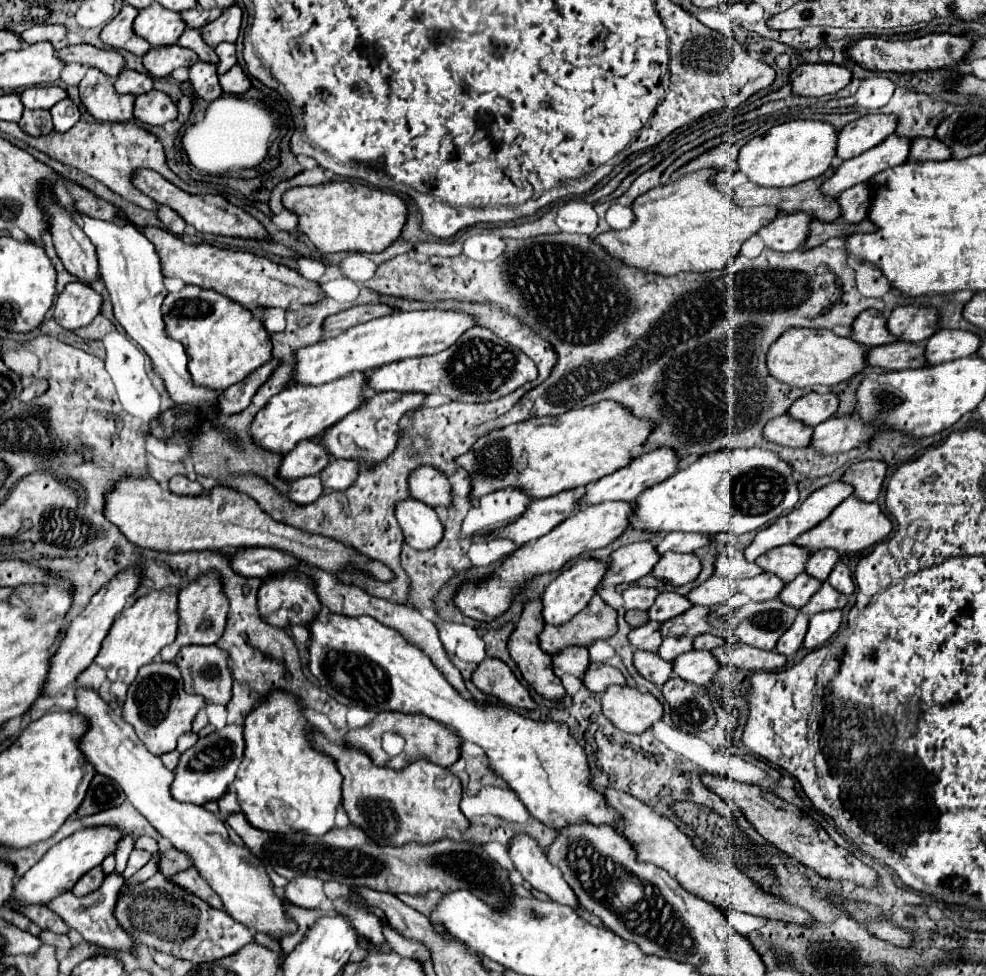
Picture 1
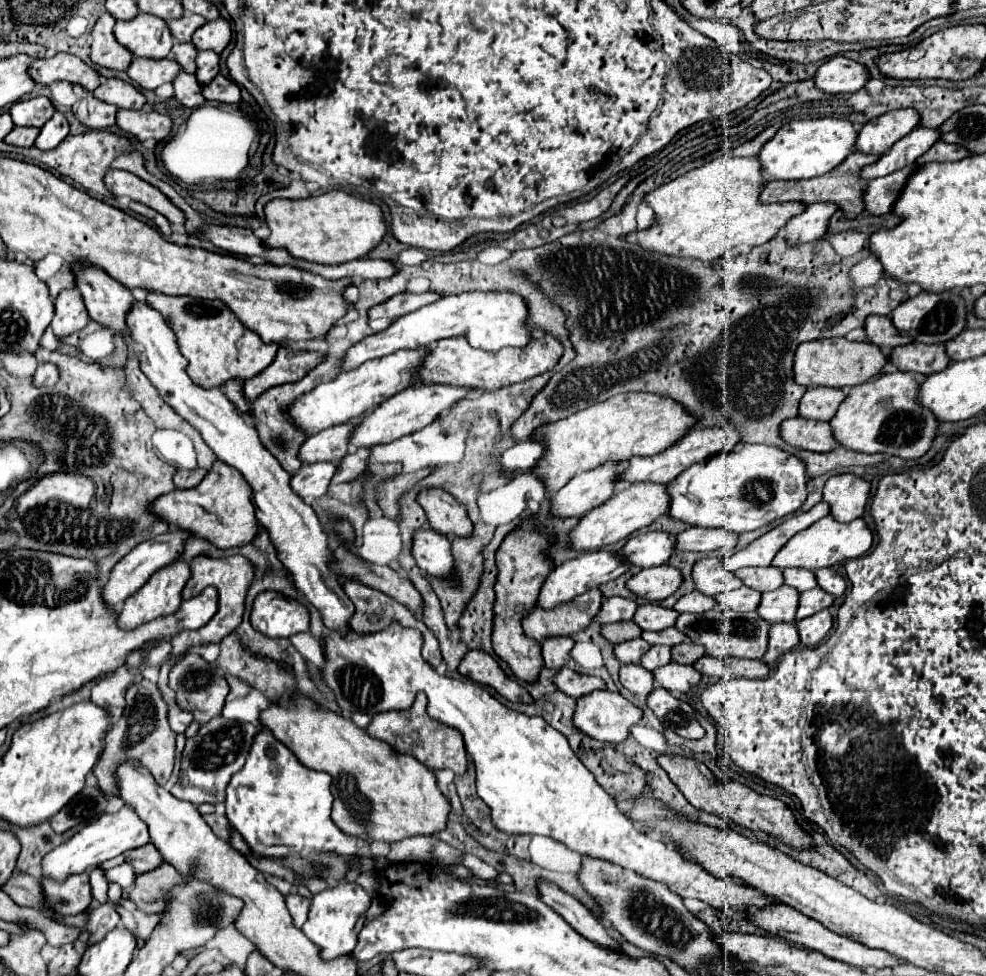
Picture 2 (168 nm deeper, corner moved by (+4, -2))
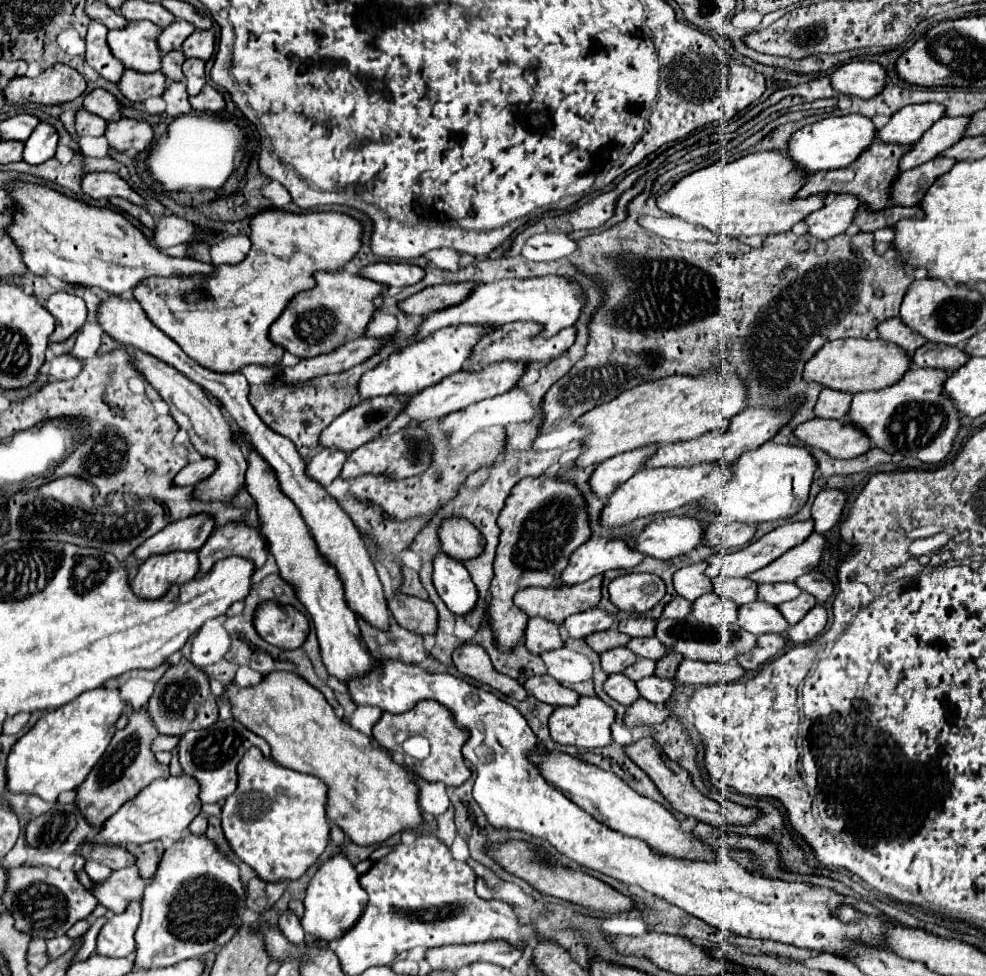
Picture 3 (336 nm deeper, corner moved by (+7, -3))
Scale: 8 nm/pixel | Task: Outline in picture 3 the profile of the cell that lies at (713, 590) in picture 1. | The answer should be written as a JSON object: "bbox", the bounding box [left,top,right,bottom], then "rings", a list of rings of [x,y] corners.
{"bbox":[662,597,692,619],"rings":[[[674,597],[662,611],[662,617],[666,619],[684,619],[688,615],[688,605],[692,605],[690,601],[686,599],[680,599],[680,597]]]}

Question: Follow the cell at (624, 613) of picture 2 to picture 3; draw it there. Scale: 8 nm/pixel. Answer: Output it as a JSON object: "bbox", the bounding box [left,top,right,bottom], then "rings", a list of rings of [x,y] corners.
{"bbox":[564,609,616,639],"rings":[[[588,609],[588,611],[582,611],[580,615],[572,615],[564,621],[564,629],[568,631],[568,637],[572,637],[572,639],[584,639],[590,633],[606,631],[612,625],[616,627],[614,615],[608,615],[606,611],[600,611],[600,609]]]}

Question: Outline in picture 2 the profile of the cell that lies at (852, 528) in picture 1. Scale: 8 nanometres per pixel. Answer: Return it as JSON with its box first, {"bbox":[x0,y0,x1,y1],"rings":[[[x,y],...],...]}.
{"bbox":[771,514,873,570],"rings":[[[827,514],[817,524],[813,524],[807,530],[795,534],[779,550],[775,562],[771,562],[771,564],[779,566],[779,568],[797,566],[797,568],[807,568],[807,570],[817,570],[817,568],[823,568],[823,566],[833,566],[833,564],[839,564],[839,562],[845,562],[845,560],[851,560],[851,558],[859,558],[871,546],[873,546],[873,530],[867,526],[867,522],[863,518],[855,518],[851,522],[839,522],[831,514]]]}

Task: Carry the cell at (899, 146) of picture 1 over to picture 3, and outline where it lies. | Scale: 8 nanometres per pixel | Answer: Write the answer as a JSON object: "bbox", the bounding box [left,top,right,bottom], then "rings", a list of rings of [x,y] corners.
{"bbox":[900,117,970,171],"rings":[[[942,117],[938,123],[930,127],[930,131],[924,133],[920,143],[914,143],[910,155],[904,155],[904,159],[900,161],[900,171],[932,161],[934,157],[950,149],[966,135],[968,125],[970,117]]]}

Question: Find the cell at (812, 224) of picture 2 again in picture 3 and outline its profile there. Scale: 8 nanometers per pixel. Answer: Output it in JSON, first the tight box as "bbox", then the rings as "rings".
{"bbox":[804,195,860,239],"rings":[[[832,195],[822,209],[814,211],[804,221],[808,223],[812,237],[830,239],[844,233],[852,225],[858,207],[860,201],[854,195]]]}

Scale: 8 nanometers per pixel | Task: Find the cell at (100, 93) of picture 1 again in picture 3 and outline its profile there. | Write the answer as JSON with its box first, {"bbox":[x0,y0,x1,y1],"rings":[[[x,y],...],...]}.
{"bbox":[76,109,106,137],"rings":[[[84,109],[76,113],[76,133],[78,133],[78,137],[82,137],[82,135],[102,137],[104,131],[106,131],[104,119],[96,119],[94,115],[88,115]]]}

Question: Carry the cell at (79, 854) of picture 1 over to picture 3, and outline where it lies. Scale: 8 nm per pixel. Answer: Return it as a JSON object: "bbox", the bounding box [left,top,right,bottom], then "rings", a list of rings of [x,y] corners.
{"bbox":[94,775,200,845],"rings":[[[188,775],[168,777],[168,779],[156,779],[144,791],[140,791],[134,799],[126,801],[118,813],[114,813],[104,827],[96,833],[94,841],[112,843],[112,845],[124,845],[124,843],[148,843],[162,837],[170,837],[178,841],[190,821],[200,813],[200,785],[196,779]]]}

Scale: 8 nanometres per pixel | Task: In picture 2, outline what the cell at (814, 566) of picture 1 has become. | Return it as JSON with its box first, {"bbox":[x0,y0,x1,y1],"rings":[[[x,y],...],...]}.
{"bbox":[783,568,817,592],"rings":[[[785,568],[783,576],[785,576],[785,584],[797,588],[799,592],[805,592],[805,590],[811,590],[811,588],[817,586],[817,578],[815,578],[815,574],[811,570]]]}

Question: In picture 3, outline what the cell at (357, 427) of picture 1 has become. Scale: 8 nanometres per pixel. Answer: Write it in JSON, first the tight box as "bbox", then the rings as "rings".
{"bbox":[404,361,526,421],"rings":[[[500,361],[500,363],[492,363],[488,367],[484,367],[484,371],[458,371],[454,375],[444,377],[440,383],[424,389],[422,393],[416,393],[414,397],[408,399],[404,413],[410,415],[412,421],[426,421],[426,419],[442,419],[444,415],[452,413],[452,411],[460,411],[472,403],[478,403],[482,399],[490,399],[496,395],[502,395],[510,389],[514,389],[522,375],[526,371],[526,363],[524,361]]]}

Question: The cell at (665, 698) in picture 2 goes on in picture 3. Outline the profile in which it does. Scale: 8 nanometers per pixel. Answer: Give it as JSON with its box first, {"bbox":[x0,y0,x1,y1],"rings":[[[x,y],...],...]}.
{"bbox":[624,699,670,727],"rings":[[[644,699],[634,701],[626,713],[624,713],[624,725],[626,727],[634,727],[634,725],[654,725],[654,723],[662,723],[666,717],[670,715],[670,711],[660,705],[652,705],[652,703],[644,703]]]}

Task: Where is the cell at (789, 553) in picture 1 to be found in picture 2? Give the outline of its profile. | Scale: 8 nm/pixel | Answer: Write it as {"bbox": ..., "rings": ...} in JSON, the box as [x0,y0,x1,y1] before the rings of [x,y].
{"bbox":[735,566,783,592],"rings":[[[749,566],[735,572],[745,586],[751,586],[759,592],[777,590],[783,586],[783,570],[777,566]]]}

